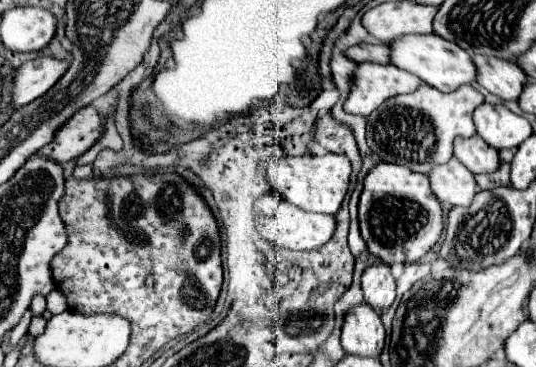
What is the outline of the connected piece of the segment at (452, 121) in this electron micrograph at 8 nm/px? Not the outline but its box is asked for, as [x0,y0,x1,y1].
[367,83,485,173]

